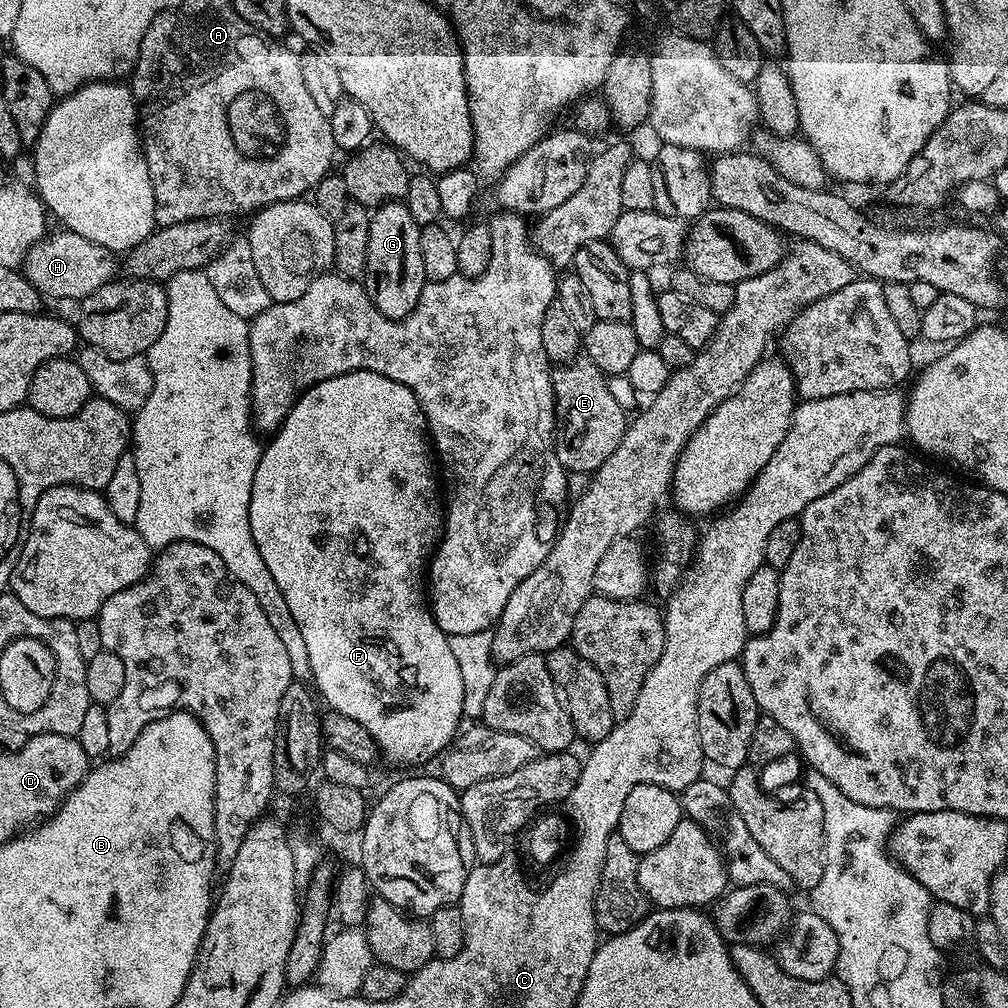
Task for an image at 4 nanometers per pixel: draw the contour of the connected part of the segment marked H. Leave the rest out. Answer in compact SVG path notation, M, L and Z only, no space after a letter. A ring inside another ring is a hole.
M59 231L53 236L52 233L45 234L34 246L30 246L22 263L25 278L40 291L41 297L79 302L94 294L94 290L117 279L117 253L106 250L106 246L98 246L98 242L90 242L90 238L82 238L82 234Z

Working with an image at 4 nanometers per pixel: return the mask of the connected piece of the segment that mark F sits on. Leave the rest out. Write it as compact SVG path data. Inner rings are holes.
M366 370L338 374L305 388L296 397L296 404L282 426L269 440L272 441L265 443L260 453L258 470L254 470L254 486L250 490L250 534L254 534L254 546L258 546L262 562L266 562L266 570L274 574L274 582L278 582L278 590L282 590L282 598L286 598L286 606L290 606L290 614L294 614L294 622L298 622L298 631L306 641L315 691L324 695L331 711L347 714L354 718L354 722L366 726L379 755L384 755L390 763L420 764L431 756L439 757L456 739L460 720L465 719L465 714L458 661L454 658L454 650L450 650L449 636L432 617L426 599L426 561L442 539L446 508L442 503L441 489L440 492L436 489L436 480L431 476L434 448L418 398L414 398L412 391L402 386L402 382L394 382L382 374Z

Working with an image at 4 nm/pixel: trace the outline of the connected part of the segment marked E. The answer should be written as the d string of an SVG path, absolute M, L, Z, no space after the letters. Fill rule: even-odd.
M577 358L567 364L559 365L552 374L552 389L556 399L556 453L558 462L569 473L597 472L618 450L624 431L630 420L626 410L610 394L609 377L605 376L594 362ZM625 416L625 417L624 417Z

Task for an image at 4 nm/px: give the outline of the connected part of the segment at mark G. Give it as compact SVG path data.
M403 202L381 204L371 213L370 250L366 258L362 283L373 306L387 320L406 318L418 306L426 277L420 249L421 225L410 218L410 210Z

